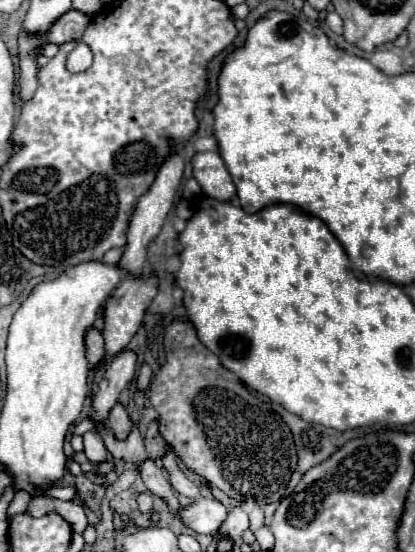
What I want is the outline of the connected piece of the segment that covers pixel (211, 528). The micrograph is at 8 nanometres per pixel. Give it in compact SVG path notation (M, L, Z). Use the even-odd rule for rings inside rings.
M202 498L190 504L188 508L180 510L182 524L190 526L194 532L204 536L214 536L222 526L222 522L226 520L226 514L228 510L218 500L212 498Z

